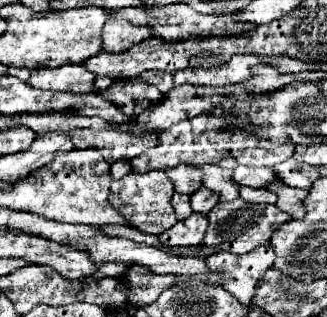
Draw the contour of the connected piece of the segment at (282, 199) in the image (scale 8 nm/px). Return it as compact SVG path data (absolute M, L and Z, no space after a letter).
M273 182L273 186L267 186L269 190L273 190L273 194L277 194L277 206L283 210L283 212L289 212L293 218L303 218L307 214L307 208L303 204L303 198L309 194L307 190L301 190L301 188L291 188L291 186L285 186L283 182Z

